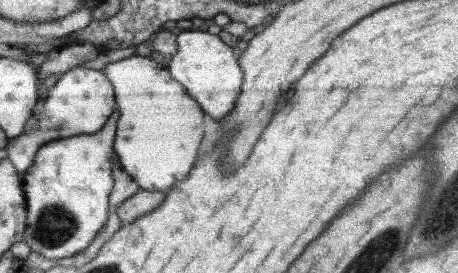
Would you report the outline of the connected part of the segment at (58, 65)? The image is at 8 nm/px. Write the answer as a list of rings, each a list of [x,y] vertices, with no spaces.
[[[69,43],[47,52],[47,58],[38,67],[41,82],[50,75],[67,73],[77,65],[97,58],[100,50],[89,43]]]

